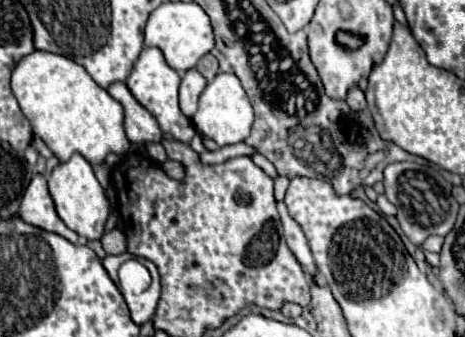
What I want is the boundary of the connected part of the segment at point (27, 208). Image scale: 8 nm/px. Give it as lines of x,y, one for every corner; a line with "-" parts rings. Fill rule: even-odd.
35,175
33,181
29,183
29,189
25,189
25,197
21,201
19,215
25,223
29,223
33,227
57,233
75,245
79,243
79,235
75,231
71,231
57,215
53,199
47,189
47,181
43,175

